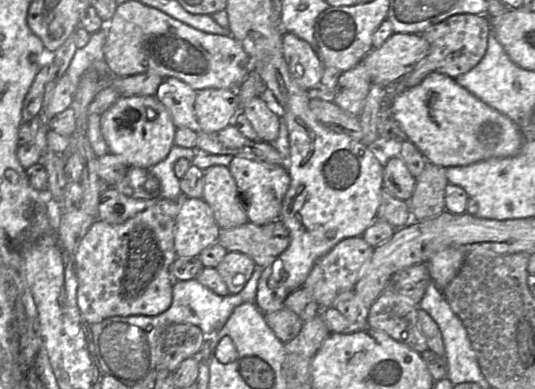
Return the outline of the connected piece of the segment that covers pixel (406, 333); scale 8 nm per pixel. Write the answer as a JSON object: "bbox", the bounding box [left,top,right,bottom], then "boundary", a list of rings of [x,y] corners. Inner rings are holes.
{"bbox":[367,291,429,353],"boundary":[[[383,291],[369,308],[367,325],[422,353],[429,348],[417,323],[417,311],[418,305],[410,299]]]}

